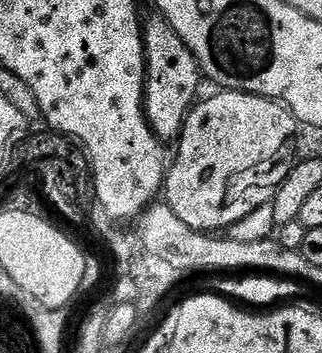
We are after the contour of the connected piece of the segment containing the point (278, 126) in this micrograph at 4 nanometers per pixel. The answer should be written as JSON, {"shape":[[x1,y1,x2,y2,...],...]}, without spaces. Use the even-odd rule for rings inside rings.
{"shape":[[237,89,216,91,213,97,203,101,204,98,193,105,180,128,179,138,175,142,176,158,173,161,171,158,164,174,162,197,187,227,200,233,215,234,217,231,227,231,231,225,238,223,238,219,246,219,250,211,269,204,275,197,276,189,286,175,290,175,298,160,298,122,295,115,280,102,253,93,239,93]]}

